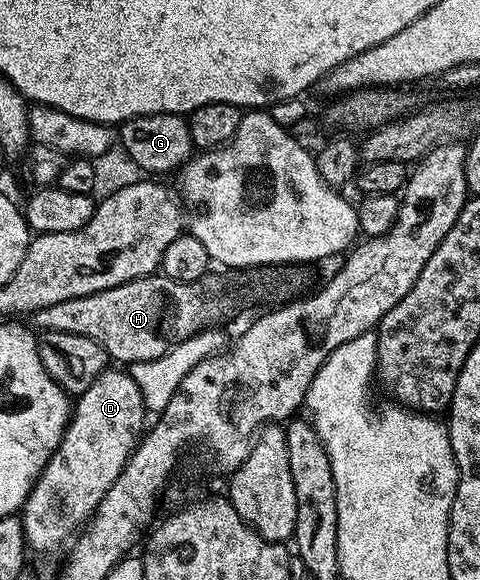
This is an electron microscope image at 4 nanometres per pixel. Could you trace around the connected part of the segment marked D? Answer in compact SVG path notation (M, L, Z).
M106 368L76 399L61 443L49 458L48 464L45 465L45 471L37 478L33 490L29 493L29 499L25 501L23 507L25 540L28 549L32 553L34 550L41 558L55 557L60 552L61 545L69 537L72 539L92 519L93 515L97 513L98 504L121 481L121 475L125 473L125 468L129 465L139 445L139 439L146 433L145 394L141 391L141 386L132 373L124 374L124 369L115 369L119 370Z

